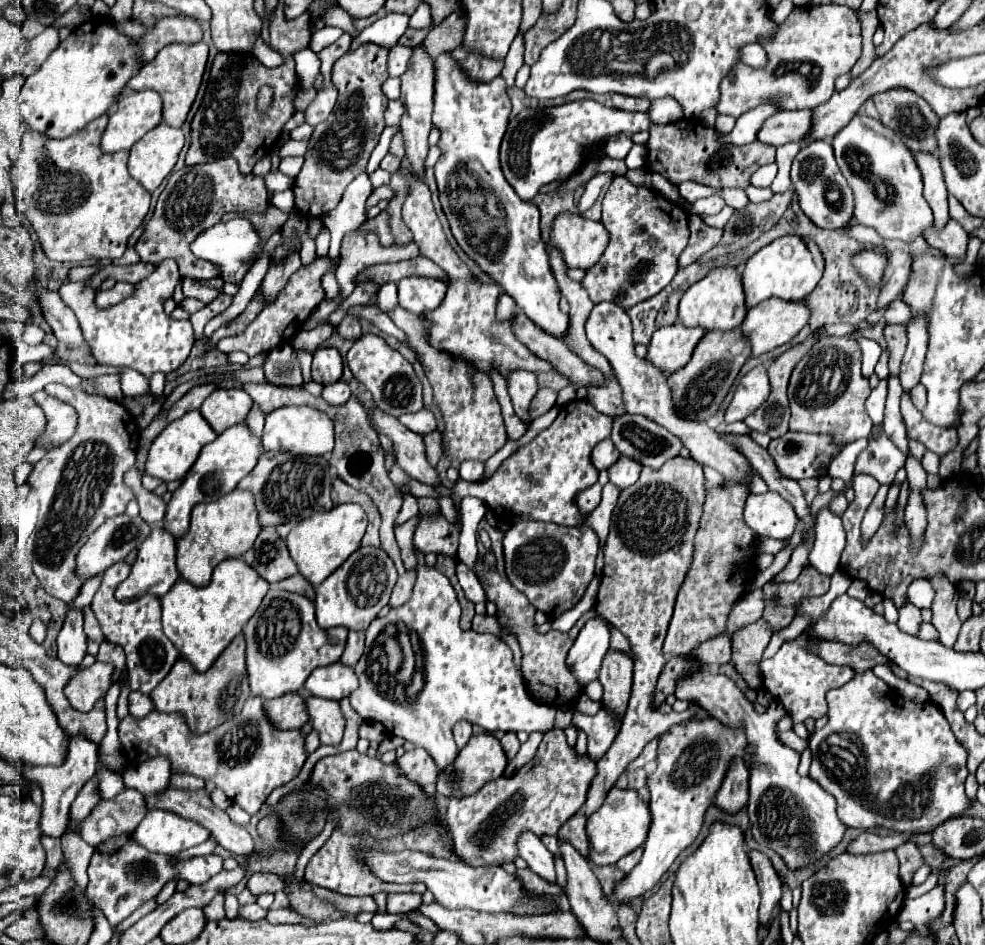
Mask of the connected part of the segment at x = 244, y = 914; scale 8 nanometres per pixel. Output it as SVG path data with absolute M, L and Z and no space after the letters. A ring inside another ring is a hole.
M257 903L249 904L239 908L239 917L251 921L264 919L268 910L263 909Z

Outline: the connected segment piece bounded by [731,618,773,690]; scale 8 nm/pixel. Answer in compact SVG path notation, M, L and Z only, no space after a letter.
M757 620L753 624L747 624L731 634L733 644L733 666L743 676L747 686L751 690L761 690L761 674L759 674L759 662L763 656L763 650L767 648L771 640L773 630L765 626L765 620Z

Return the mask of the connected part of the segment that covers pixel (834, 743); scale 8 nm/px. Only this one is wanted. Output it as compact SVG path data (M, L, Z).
M871 670L855 674L847 686L829 690L827 704L831 720L809 740L813 754L809 776L837 800L841 822L861 830L925 830L969 806L963 788L967 750L957 742L937 704L903 700Z

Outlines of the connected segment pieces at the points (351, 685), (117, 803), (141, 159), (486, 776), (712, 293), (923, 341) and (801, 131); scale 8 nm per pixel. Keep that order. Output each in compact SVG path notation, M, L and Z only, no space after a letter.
M337 662L323 668L313 670L313 674L305 682L305 694L321 696L329 700L341 700L349 696L357 688L357 676L353 668Z
M123 790L115 798L99 802L85 820L75 824L75 828L81 838L95 848L113 836L133 832L145 814L147 808L143 794L137 790Z
M161 122L151 132L147 132L139 142L133 144L129 156L129 174L147 192L153 192L173 170L183 144L185 144L183 132Z
M473 734L469 742L459 750L457 758L453 760L453 766L445 766L439 770L437 778L437 794L445 798L463 798L465 794L475 794L485 786L485 782L491 782L499 776L503 776L503 770L507 766L507 756L499 744L499 740L493 734Z
M725 266L711 270L703 280L695 282L681 298L679 320L685 326L701 326L705 330L733 330L745 320L745 292L741 290L741 274L737 268Z
M917 316L913 322L907 324L907 334L909 344L899 372L899 380L905 392L909 392L915 384L919 384L923 372L923 360L927 352L927 320L923 316Z
M797 110L797 112L777 112L769 116L757 138L771 146L781 146L787 142L801 144L811 128L811 112L809 110Z

